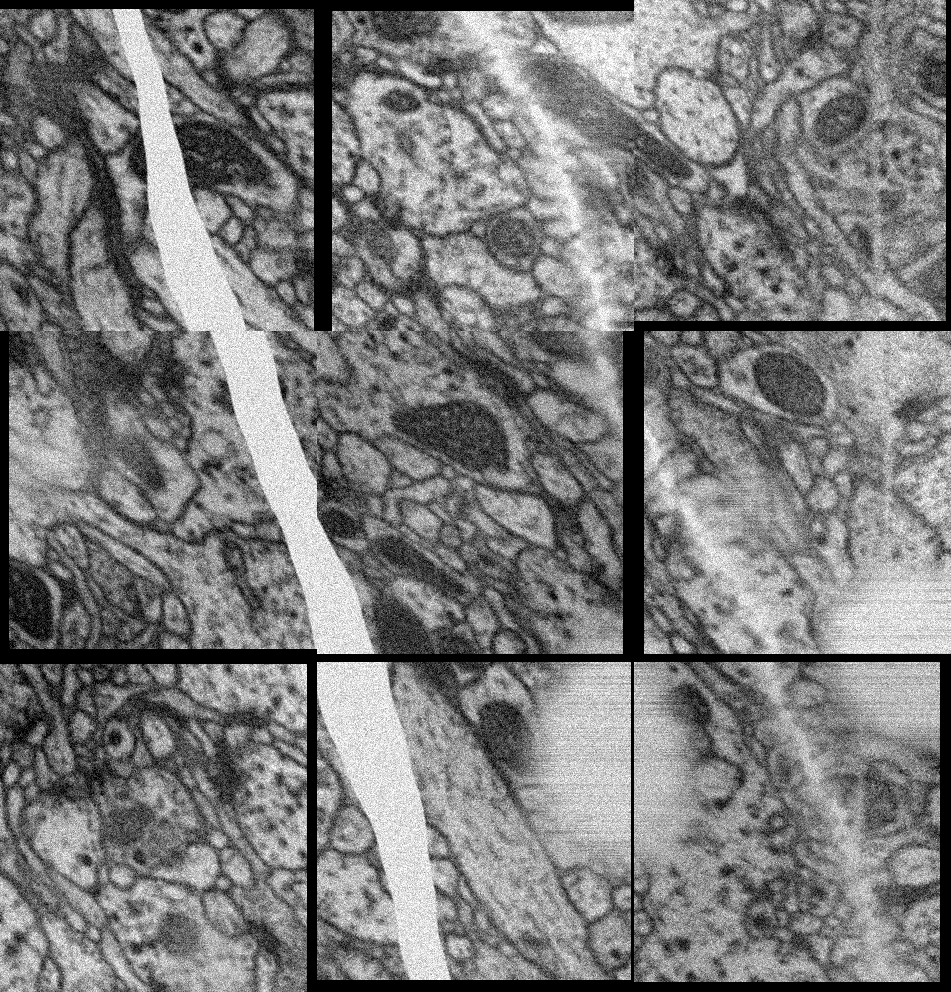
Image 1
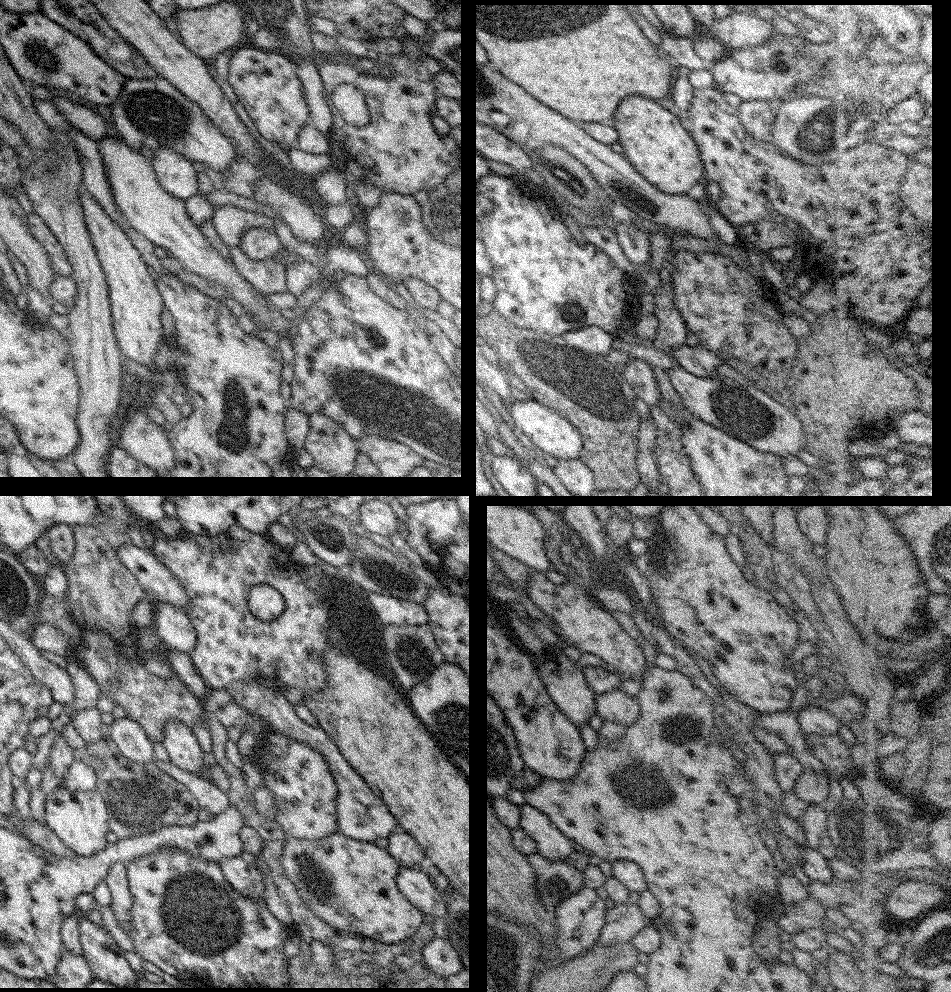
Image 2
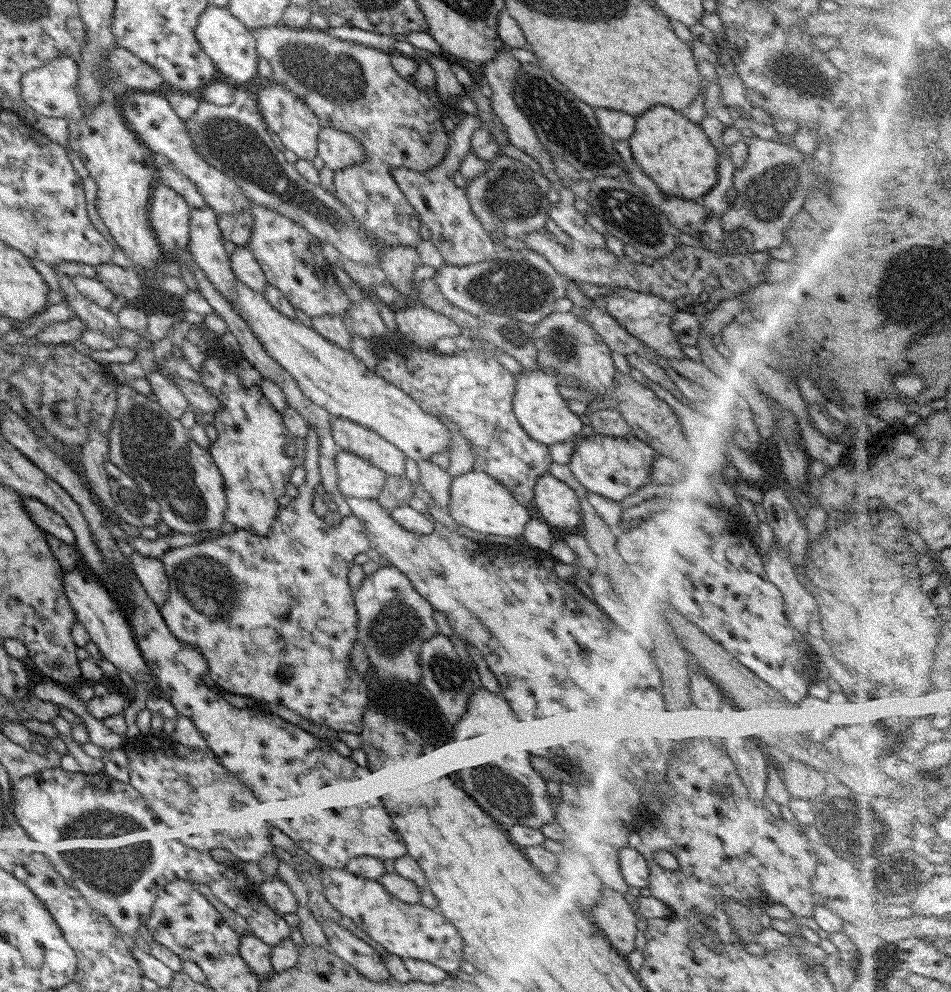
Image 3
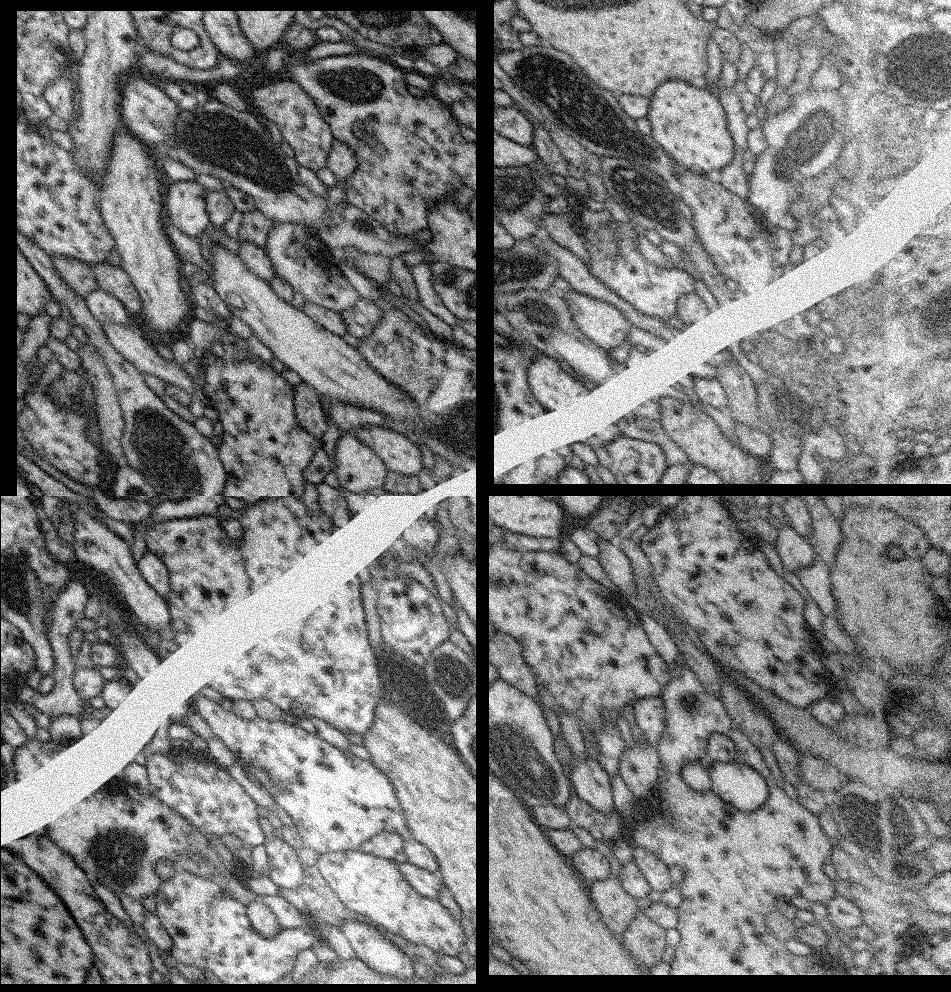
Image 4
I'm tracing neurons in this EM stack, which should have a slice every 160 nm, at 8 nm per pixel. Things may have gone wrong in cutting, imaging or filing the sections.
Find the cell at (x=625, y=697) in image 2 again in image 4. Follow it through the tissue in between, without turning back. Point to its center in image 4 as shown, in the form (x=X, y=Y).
(x=651, y=714)

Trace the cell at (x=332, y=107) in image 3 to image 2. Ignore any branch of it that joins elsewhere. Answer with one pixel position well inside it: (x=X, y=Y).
(x=401, y=151)

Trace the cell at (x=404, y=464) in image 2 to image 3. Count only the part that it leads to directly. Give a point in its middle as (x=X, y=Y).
(x=351, y=438)

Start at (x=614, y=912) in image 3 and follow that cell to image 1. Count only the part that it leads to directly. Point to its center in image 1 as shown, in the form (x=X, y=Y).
(x=613, y=938)

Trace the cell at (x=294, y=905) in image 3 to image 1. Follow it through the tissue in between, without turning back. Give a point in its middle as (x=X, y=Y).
(x=237, y=869)

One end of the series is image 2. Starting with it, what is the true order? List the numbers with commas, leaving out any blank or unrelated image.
2, 1, 4, 3

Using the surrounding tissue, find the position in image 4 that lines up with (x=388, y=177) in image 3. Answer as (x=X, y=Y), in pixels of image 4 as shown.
(x=402, y=187)

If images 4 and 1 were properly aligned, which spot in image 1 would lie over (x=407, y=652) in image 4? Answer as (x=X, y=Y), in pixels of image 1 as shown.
(x=425, y=634)

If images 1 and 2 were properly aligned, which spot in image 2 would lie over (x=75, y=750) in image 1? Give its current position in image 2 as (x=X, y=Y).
(x=83, y=733)

